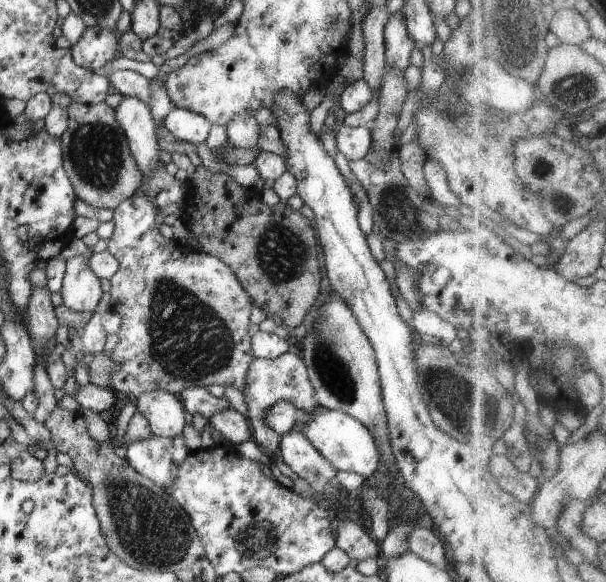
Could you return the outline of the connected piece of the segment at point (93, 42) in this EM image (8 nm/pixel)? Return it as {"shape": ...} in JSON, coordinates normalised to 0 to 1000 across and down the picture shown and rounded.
{"shape":[[[162,45],[144,46],[139,60],[114,86],[129,115],[158,124],[196,96],[193,67],[191,55]]]}

